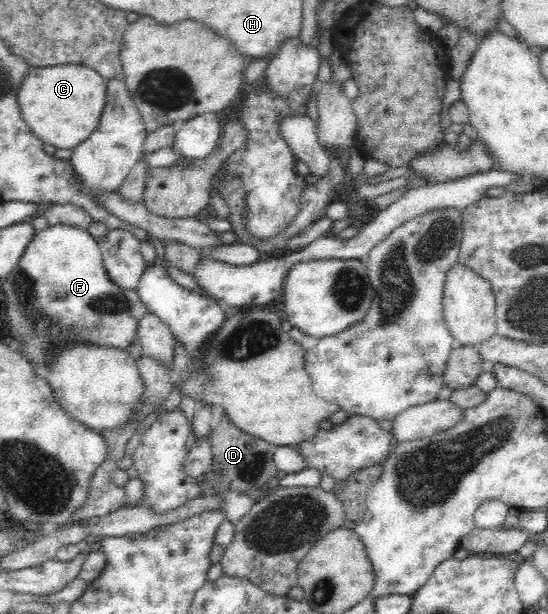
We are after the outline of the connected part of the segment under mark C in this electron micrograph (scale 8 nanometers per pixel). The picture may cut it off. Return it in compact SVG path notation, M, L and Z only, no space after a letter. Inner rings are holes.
M32 66L21 79L16 103L24 123L43 144L73 150L96 129L105 106L106 79L89 66Z

